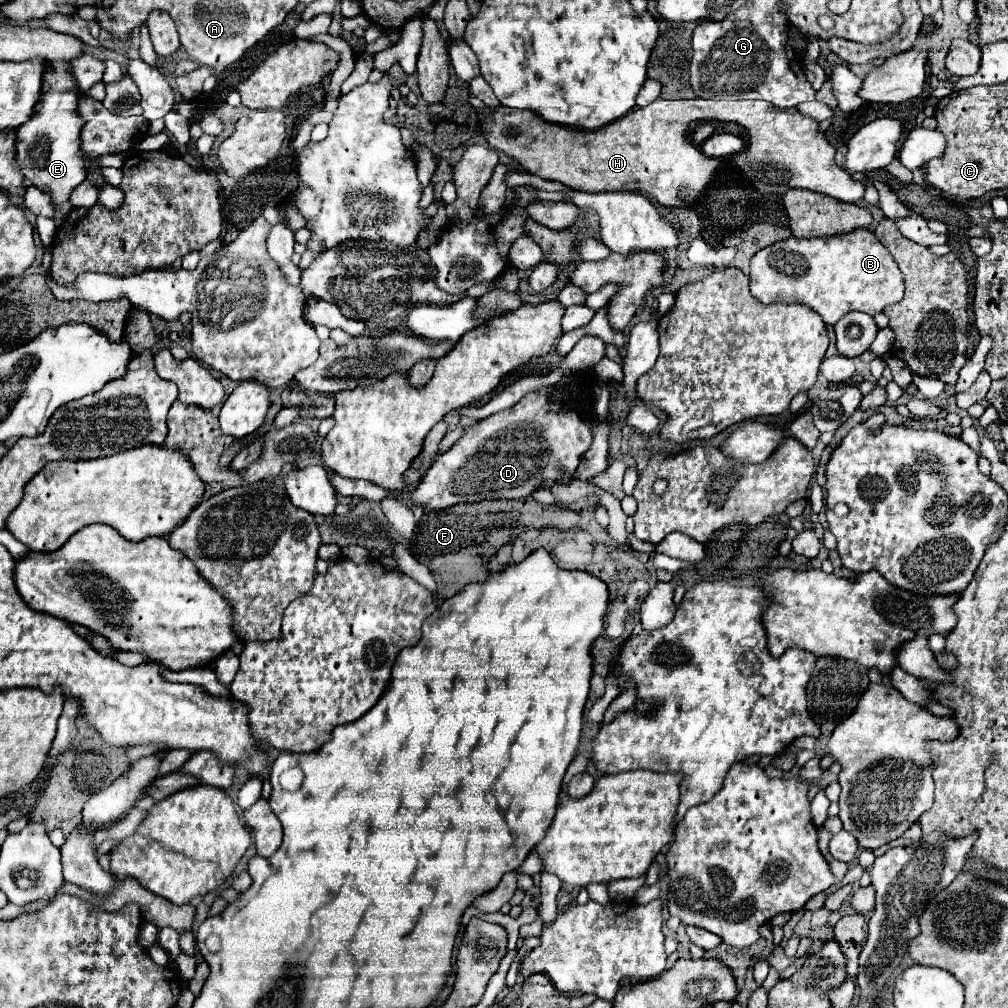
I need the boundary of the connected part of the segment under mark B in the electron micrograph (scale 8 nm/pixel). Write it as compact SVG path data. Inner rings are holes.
M857 229L853 233L831 235L831 237L813 237L813 239L797 239L789 237L785 241L773 243L751 257L751 279L749 279L751 295L763 303L801 303L811 307L821 315L825 325L835 325L843 315L851 311L863 311L869 315L881 313L887 305L899 303L903 299L903 275L891 257L891 253L879 243L879 239L869 229Z

